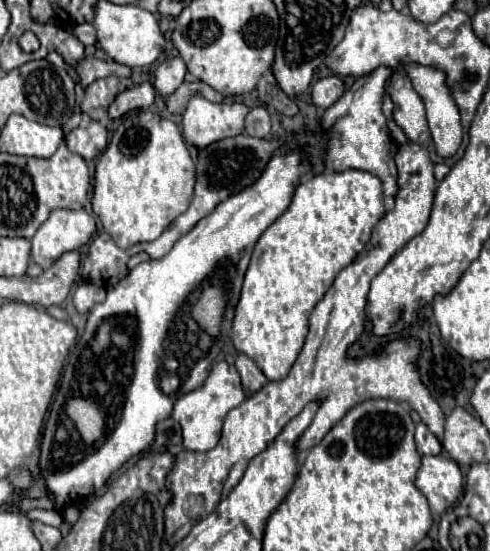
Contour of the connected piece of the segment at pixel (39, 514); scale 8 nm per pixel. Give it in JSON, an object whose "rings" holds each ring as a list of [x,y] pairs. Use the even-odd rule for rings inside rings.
{"rings":[[[33,509],[26,512],[26,516],[30,520],[42,521],[50,524],[51,526],[59,528],[63,517],[56,510],[42,510],[42,509]]]}

